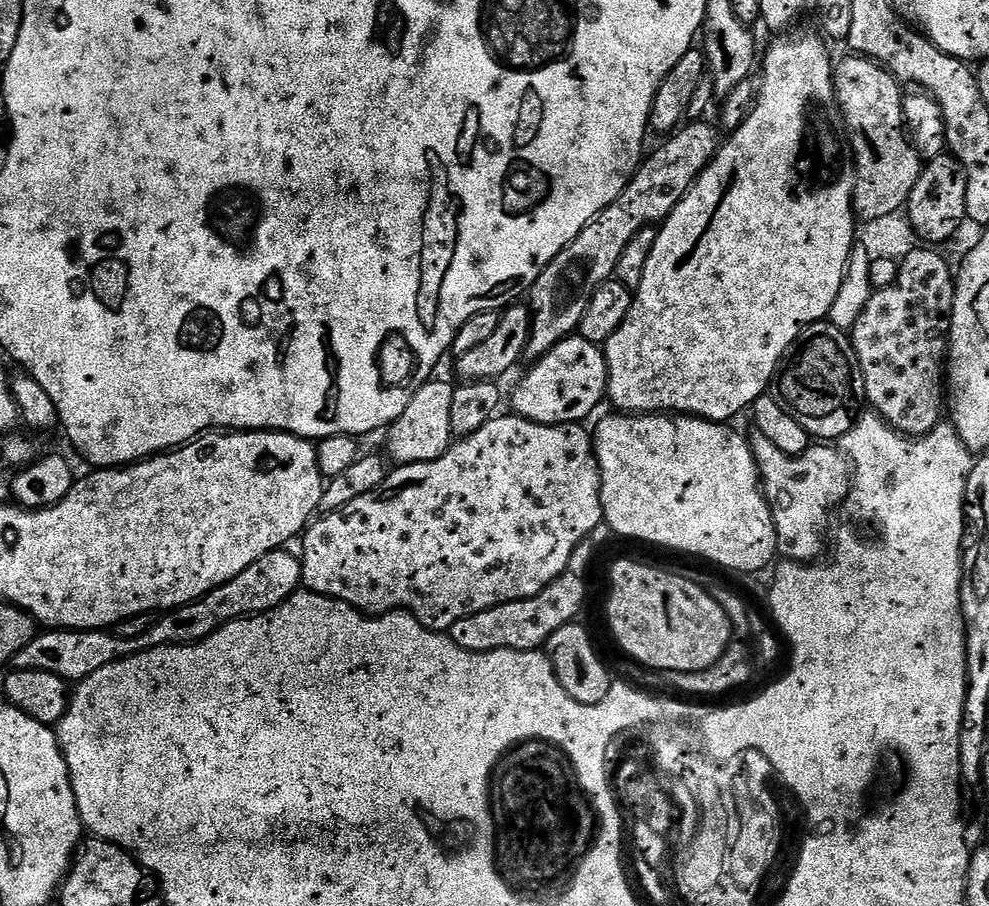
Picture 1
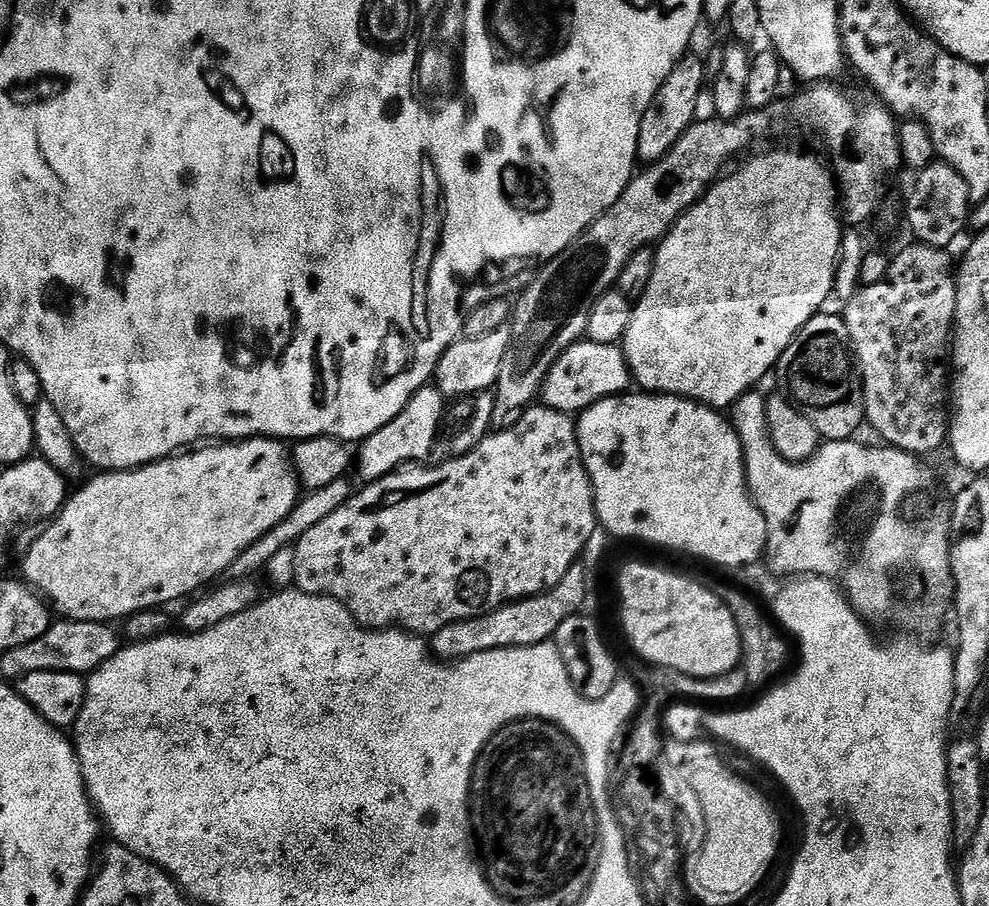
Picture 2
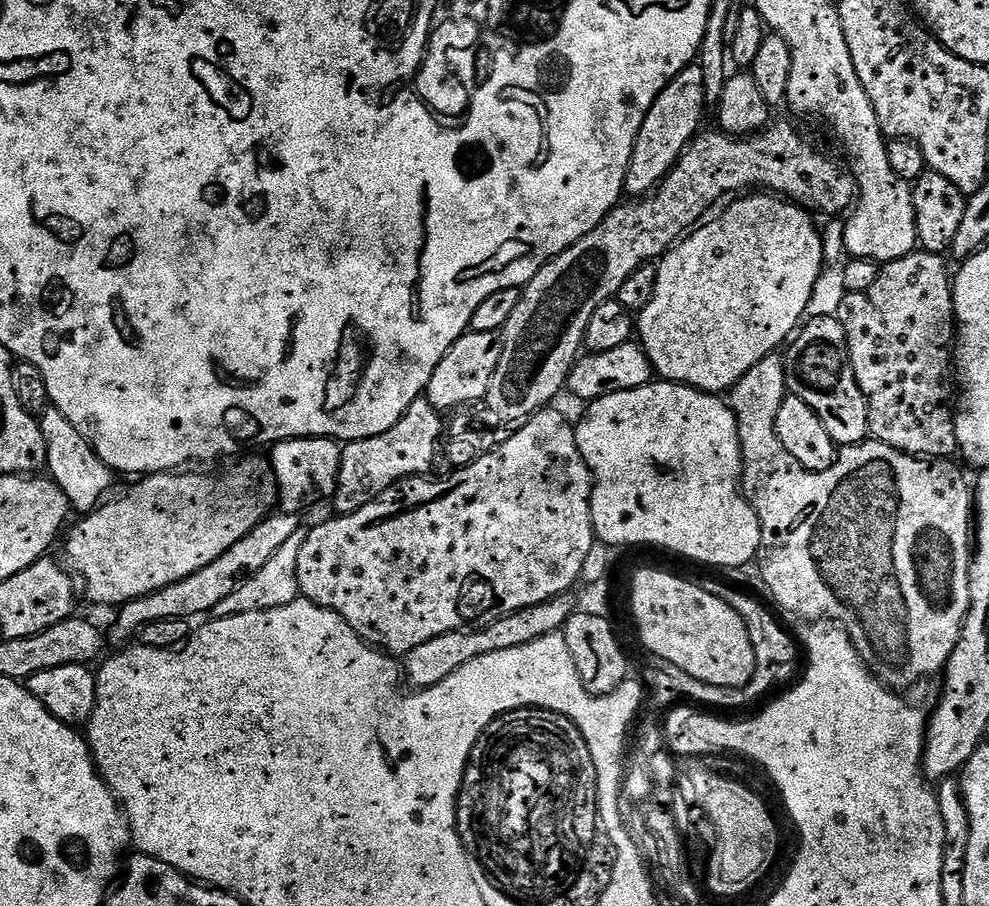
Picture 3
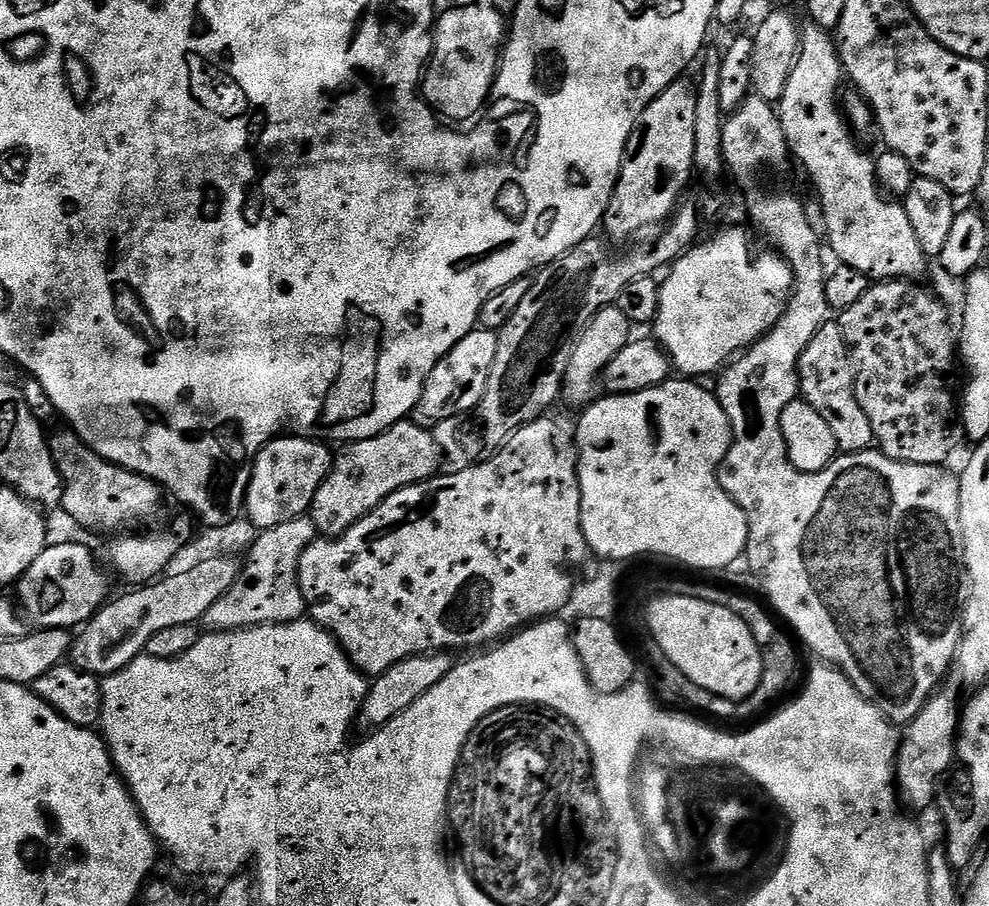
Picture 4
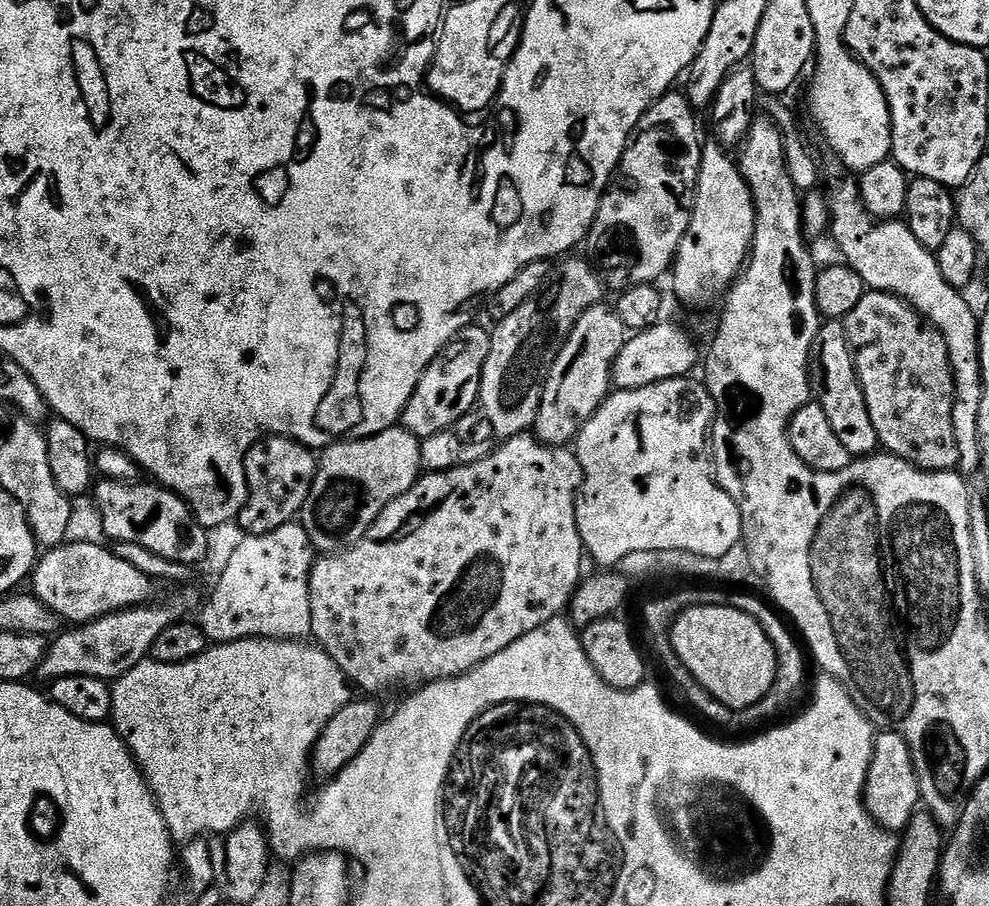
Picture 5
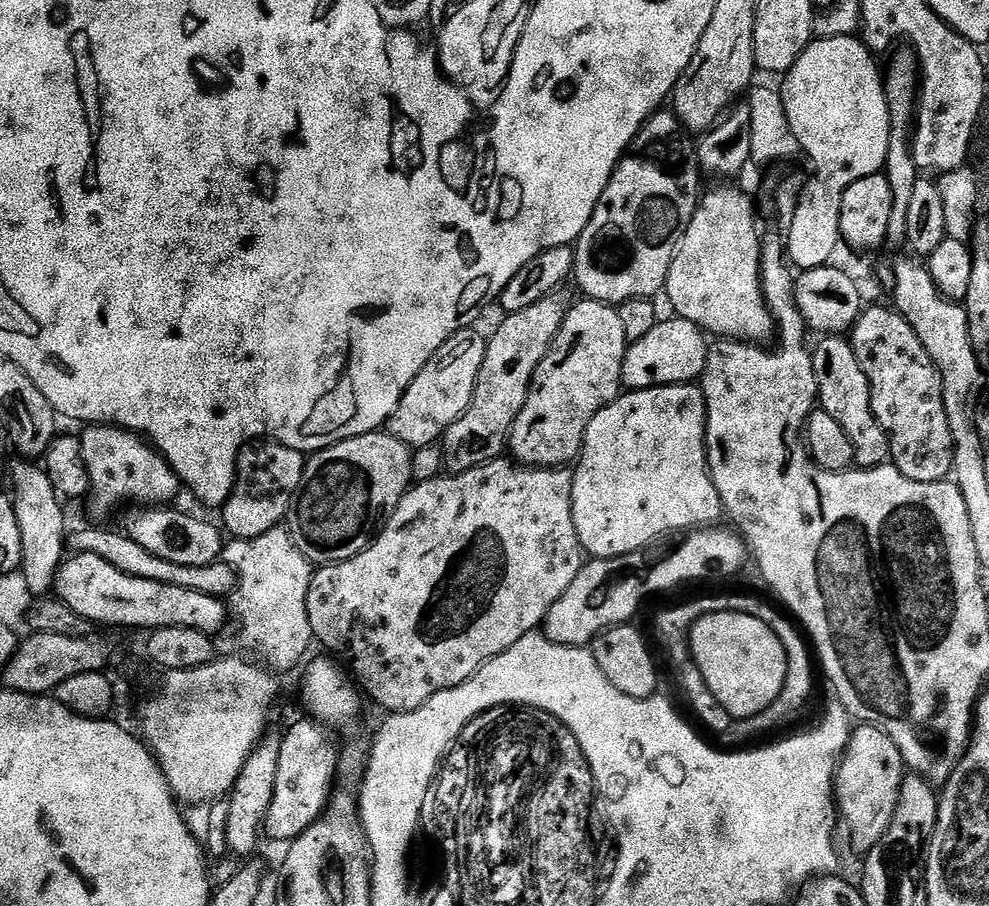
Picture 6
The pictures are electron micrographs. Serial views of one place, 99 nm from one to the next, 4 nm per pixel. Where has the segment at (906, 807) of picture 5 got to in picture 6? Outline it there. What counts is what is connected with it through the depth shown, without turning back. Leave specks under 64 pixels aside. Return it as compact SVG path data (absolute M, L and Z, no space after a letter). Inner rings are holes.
M871 726L853 731L836 773L834 795L839 819L848 827L848 836L860 854L867 854L886 834L905 775L904 759L890 736Z

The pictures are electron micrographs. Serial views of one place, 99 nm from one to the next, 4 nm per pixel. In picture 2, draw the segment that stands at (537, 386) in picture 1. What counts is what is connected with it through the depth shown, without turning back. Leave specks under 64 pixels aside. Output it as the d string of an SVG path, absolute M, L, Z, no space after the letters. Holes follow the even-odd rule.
M581 338L570 345L562 358L558 358L558 362L554 362L548 371L548 376L544 379L542 400L547 407L559 412L579 414L599 400L627 393L633 384L632 371L628 369L623 347Z

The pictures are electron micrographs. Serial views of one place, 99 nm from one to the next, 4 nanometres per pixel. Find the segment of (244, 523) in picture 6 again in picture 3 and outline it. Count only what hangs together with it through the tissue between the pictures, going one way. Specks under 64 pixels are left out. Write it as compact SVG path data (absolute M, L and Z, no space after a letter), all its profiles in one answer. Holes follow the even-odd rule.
M303 436L297 440L282 440L271 445L272 473L276 476L278 508L284 514L300 514L325 492L335 497L340 473L341 445L327 436Z

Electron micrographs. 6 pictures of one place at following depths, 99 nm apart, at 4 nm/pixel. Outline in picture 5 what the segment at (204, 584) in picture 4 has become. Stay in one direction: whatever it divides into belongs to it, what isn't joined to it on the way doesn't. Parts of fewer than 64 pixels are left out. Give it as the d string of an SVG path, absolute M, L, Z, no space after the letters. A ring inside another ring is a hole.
M176 596L172 604L149 602L139 608L128 608L125 612L115 612L103 616L89 624L69 627L61 631L49 643L48 652L40 663L38 676L45 682L70 678L71 676L89 676L105 682L115 682L125 676L134 666L149 659L154 638L166 630L166 626L177 623L192 607L196 600L192 596Z

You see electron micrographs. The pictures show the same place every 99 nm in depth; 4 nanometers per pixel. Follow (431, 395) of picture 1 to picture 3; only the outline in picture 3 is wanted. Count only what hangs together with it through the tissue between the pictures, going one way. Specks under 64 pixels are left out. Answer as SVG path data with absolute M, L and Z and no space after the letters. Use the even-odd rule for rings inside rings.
M421 398L408 407L403 418L390 430L365 440L345 443L340 453L340 473L334 497L335 511L340 514L356 512L366 506L366 502L378 498L378 494L382 494L390 486L431 473L428 471L436 460L436 452L438 456L441 440L441 413L427 399Z

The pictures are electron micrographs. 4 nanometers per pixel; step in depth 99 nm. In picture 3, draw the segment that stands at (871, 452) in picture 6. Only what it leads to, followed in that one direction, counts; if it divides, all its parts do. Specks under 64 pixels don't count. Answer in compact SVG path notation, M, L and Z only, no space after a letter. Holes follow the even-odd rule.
M832 314L816 316L812 321L810 320L795 333L794 339L787 345L788 353L783 353L786 389L791 395L802 398L802 402L806 402L806 406L810 406L810 410L814 410L814 414L818 414L818 418L822 418L822 426L826 426L830 438L838 446L863 444L870 436L868 403L858 386L858 378L854 378L854 370L848 357L846 330L842 330L840 321Z

